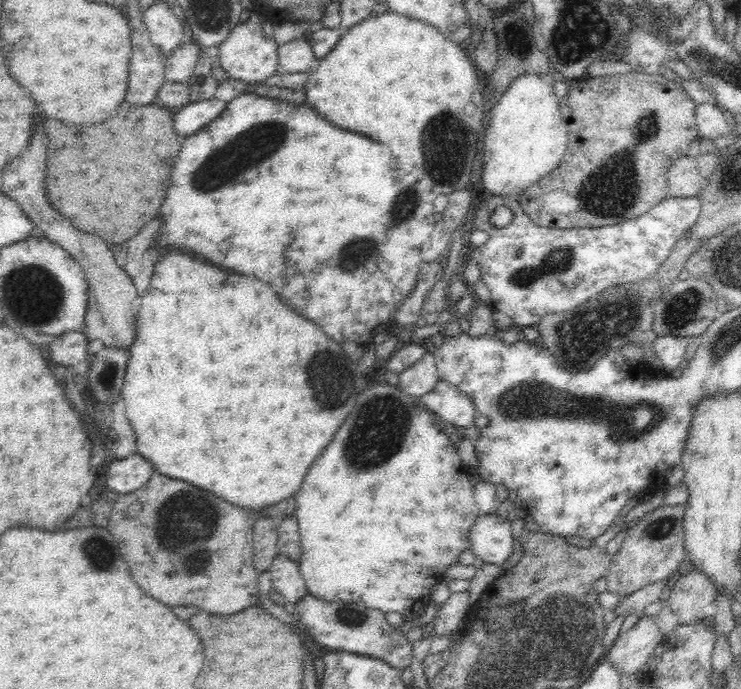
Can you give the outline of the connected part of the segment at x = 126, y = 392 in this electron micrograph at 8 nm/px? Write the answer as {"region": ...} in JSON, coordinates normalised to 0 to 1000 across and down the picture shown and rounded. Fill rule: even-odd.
{"region":[[[216,366],[213,379],[208,383],[206,398],[192,433],[189,448],[184,457],[184,493],[173,505],[175,522],[170,531],[171,537],[163,566],[163,578],[170,592],[170,604],[175,615],[181,618],[184,627],[185,656],[189,657],[204,675],[209,685],[251,697],[273,711],[281,711],[300,726],[324,734],[324,737],[337,737],[354,740],[359,734],[367,734],[378,726],[391,723],[394,717],[402,714],[418,673],[426,668],[426,662],[448,642],[451,630],[467,610],[467,604],[475,598],[480,578],[486,566],[494,565],[491,549],[483,540],[483,528],[472,525],[467,520],[459,498],[448,493],[436,479],[421,464],[408,462],[397,450],[391,450],[378,433],[351,409],[348,403],[340,401],[318,401],[308,392],[297,392],[270,374],[262,372],[248,372],[247,366]],[[324,499],[354,499],[354,505],[324,505]]]}

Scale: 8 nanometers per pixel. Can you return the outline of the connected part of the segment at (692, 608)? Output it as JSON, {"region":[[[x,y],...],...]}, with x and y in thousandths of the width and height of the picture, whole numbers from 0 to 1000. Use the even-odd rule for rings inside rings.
{"region":[[[933,829],[912,837],[904,849],[904,866],[899,877],[915,896],[916,907],[934,907],[953,897],[950,882],[965,874],[970,856],[955,835]]]}

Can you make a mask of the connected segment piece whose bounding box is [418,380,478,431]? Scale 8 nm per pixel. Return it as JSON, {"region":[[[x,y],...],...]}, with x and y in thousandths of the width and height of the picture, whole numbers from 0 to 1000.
{"region":[[[599,552],[591,553],[578,572],[564,579],[578,595],[587,598],[596,611],[607,612],[619,626],[640,617],[645,601],[637,579]]]}

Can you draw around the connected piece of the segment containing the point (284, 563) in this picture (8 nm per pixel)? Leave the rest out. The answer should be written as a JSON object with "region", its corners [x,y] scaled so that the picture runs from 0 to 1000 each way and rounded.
{"region":[[[375,804],[363,829],[367,837],[367,855],[383,865],[386,875],[399,877],[417,862],[402,816]]]}

